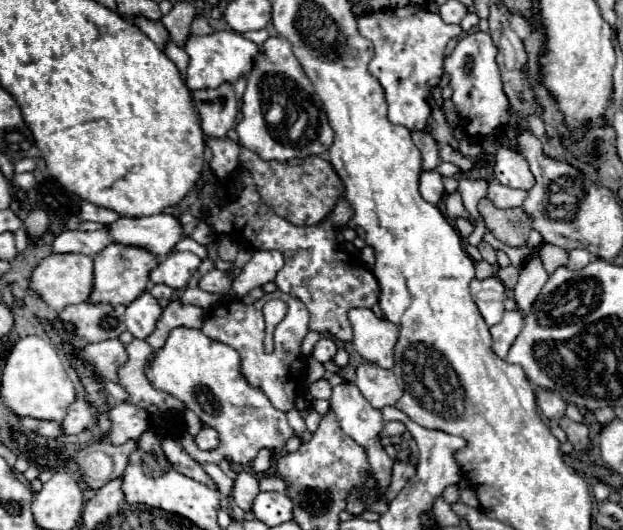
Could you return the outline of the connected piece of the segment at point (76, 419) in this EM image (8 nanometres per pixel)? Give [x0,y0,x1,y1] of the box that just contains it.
[63,398,93,434]

